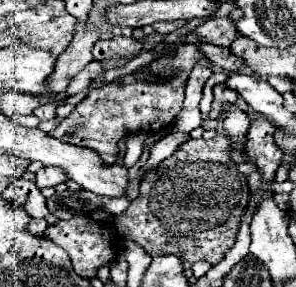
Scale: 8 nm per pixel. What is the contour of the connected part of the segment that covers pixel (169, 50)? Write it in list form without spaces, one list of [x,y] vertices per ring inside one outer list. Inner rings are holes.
[[[208,18],[204,24],[200,24],[194,34],[198,36],[198,42],[194,44],[156,44],[152,48],[152,52],[156,52],[156,58],[130,74],[120,76],[114,82],[104,84],[102,88],[94,88],[90,90],[90,94],[72,110],[72,114],[68,118],[64,118],[52,132],[50,136],[68,142],[68,144],[76,144],[76,146],[84,146],[90,150],[96,150],[102,160],[106,164],[114,164],[114,160],[118,158],[118,144],[124,136],[128,134],[156,134],[164,128],[168,128],[174,118],[178,116],[178,112],[182,110],[182,102],[184,102],[184,88],[188,82],[188,74],[192,70],[192,66],[204,58],[204,54],[200,54],[200,42],[212,42],[218,46],[230,46],[236,40],[236,24],[230,18]],[[140,72],[148,72],[152,74],[152,80],[144,80],[138,74]]]

